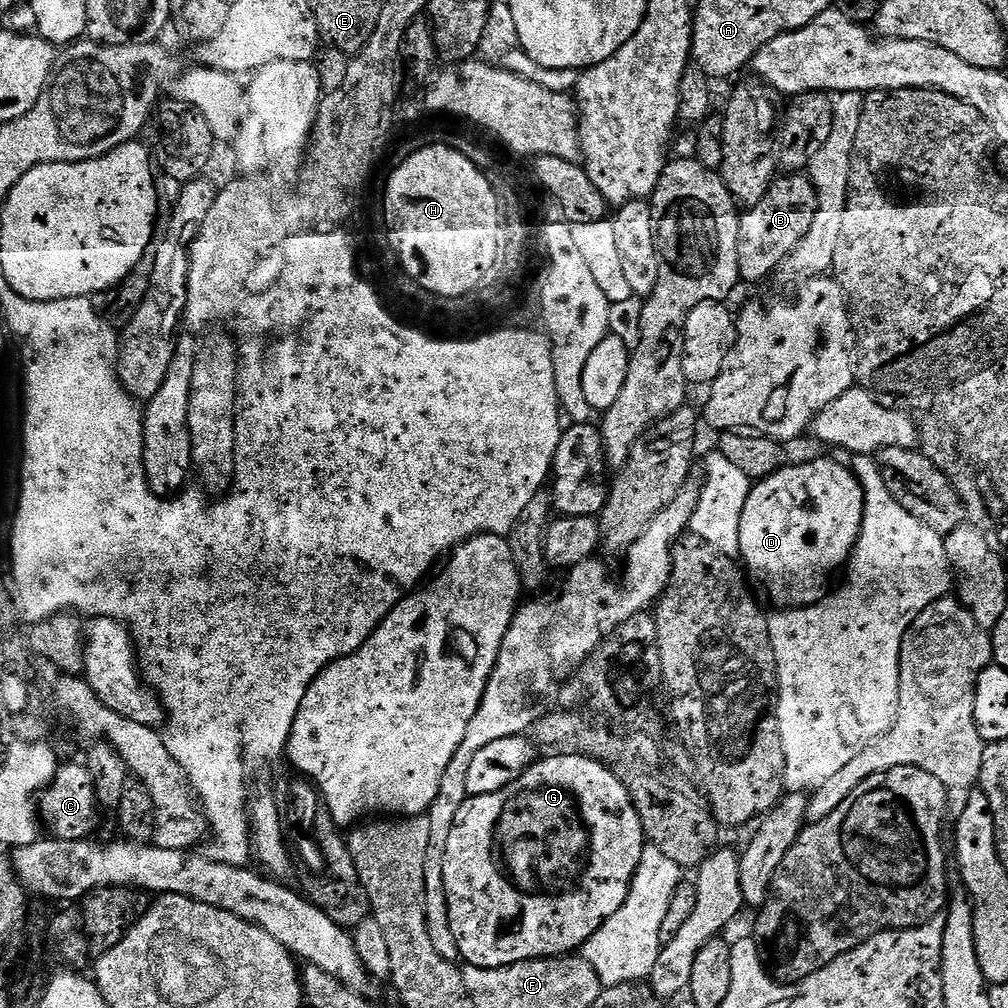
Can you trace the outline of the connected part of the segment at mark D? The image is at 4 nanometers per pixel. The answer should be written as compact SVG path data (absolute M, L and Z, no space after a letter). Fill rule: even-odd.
M808 460L805 464L796 464L785 466L773 476L768 476L764 480L753 483L751 492L746 498L745 510L742 511L741 518L741 546L739 555L742 557L743 563L749 569L753 568L758 575L764 576L764 584L768 587L768 592L772 595L772 600L776 604L785 604L785 609L807 608L809 604L818 604L824 599L829 591L828 579L835 574L836 571L843 569L847 565L852 549L856 546L856 539L860 537L860 527L864 521L864 488L860 485L860 479L856 477L856 473L852 471L847 463L839 464L836 460Z

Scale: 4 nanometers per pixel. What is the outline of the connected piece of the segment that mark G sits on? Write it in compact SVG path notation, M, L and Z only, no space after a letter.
M552 754L549 760L539 759L532 767L522 773L509 788L500 792L474 796L465 800L454 818L454 830L450 830L450 839L446 841L444 859L444 889L448 895L448 917L454 942L460 951L460 960L473 968L505 968L527 960L559 958L565 954L583 949L584 944L606 923L626 902L632 889L632 880L644 854L646 839L643 823L638 810L626 790L626 786L616 776L607 763L591 756L577 754Z

